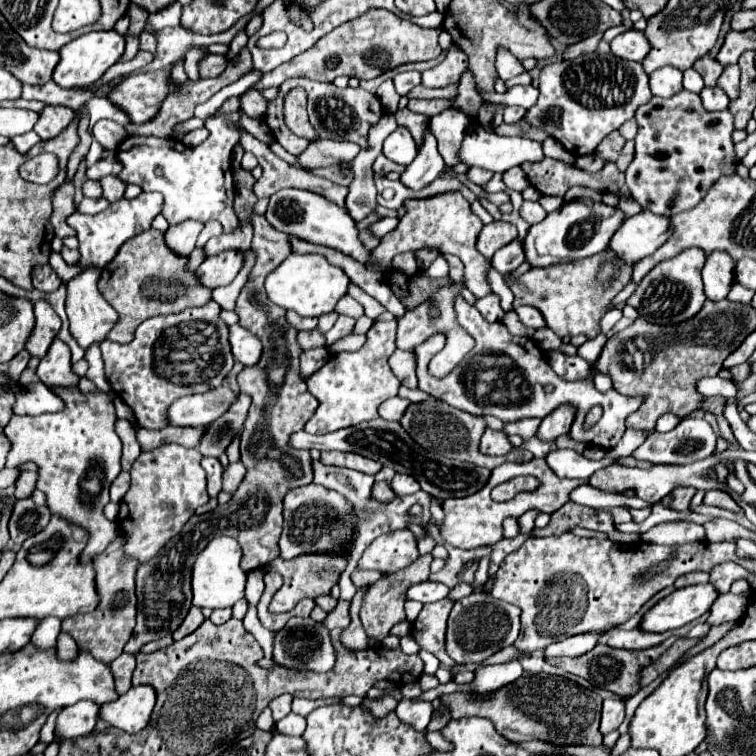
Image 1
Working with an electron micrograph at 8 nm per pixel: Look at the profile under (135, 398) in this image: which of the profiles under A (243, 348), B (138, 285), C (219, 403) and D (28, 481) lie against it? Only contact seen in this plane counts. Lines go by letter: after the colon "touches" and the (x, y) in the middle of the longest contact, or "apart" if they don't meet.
A: touches (230, 344)
B: touches (156, 316)
C: touches (187, 395)
D: apart

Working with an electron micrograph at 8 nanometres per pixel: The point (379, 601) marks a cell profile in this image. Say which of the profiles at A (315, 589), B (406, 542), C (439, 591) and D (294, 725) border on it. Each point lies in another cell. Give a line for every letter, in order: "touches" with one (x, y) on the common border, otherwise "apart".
A: apart
B: touches (402, 569)
C: touches (413, 585)
D: apart

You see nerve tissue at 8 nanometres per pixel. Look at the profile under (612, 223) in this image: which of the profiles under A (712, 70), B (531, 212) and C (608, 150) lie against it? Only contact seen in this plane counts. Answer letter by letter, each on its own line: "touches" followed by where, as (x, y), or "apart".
A: apart
B: touches (540, 221)
C: apart

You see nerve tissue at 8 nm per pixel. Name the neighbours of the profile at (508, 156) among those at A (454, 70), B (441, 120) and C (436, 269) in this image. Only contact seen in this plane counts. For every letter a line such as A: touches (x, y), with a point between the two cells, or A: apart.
A: apart
B: touches (462, 143)
C: apart

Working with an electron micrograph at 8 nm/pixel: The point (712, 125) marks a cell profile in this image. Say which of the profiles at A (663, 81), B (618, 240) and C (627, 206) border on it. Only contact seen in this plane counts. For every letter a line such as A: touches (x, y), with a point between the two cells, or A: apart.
A: touches (668, 97)
B: touches (656, 213)
C: touches (637, 201)

